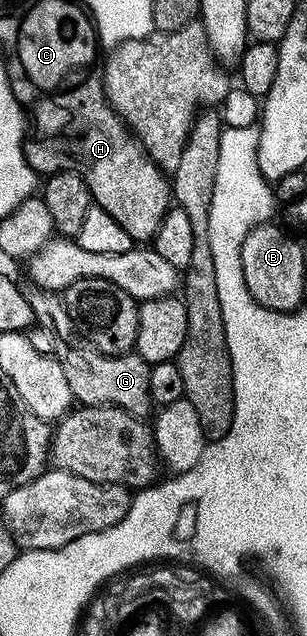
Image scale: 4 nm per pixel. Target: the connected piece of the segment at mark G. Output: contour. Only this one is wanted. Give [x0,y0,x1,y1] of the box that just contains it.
[61,348,153,418]

